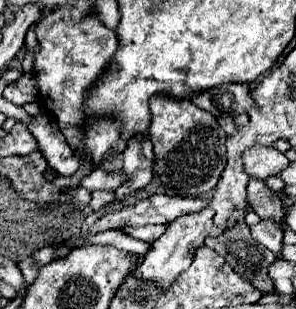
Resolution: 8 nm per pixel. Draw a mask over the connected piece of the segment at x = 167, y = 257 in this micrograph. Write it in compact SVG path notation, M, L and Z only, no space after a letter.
M210 207L174 219L174 223L168 225L166 233L158 241L154 241L154 247L146 255L144 263L136 267L134 277L144 281L158 281L158 287L170 287L170 281L176 279L178 273L186 271L186 267L192 263L194 251L204 245L204 239L210 235L218 237L220 233L222 233L222 225L214 223L214 211Z

